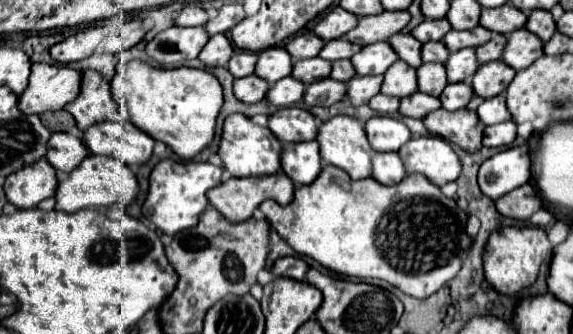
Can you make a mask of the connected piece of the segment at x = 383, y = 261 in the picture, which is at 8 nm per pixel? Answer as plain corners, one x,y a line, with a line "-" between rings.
326,165
312,185
300,185
296,189
292,203
278,205
268,199
260,205
260,211
296,253
308,255
322,267
342,275
384,279
416,299
430,297
454,279
462,267
464,253
472,245
472,237
466,233
468,211
460,209
454,199
446,197
438,185
432,185
432,181
420,173
408,175
404,181
386,187
374,177
352,181
342,169

